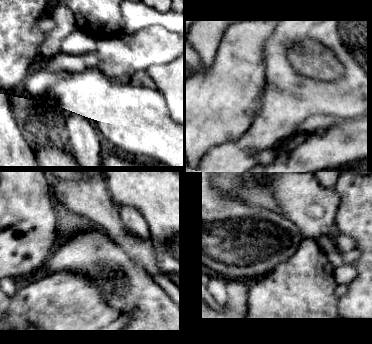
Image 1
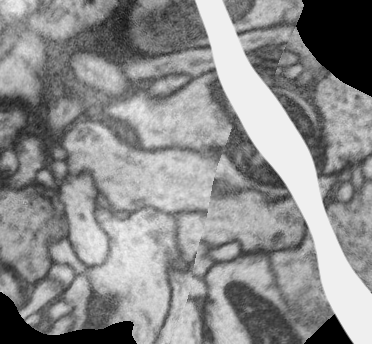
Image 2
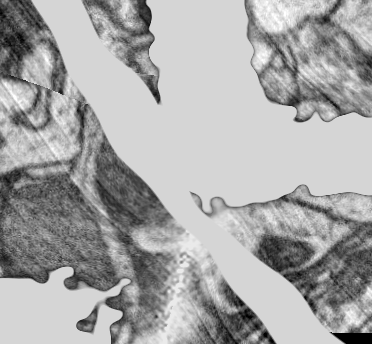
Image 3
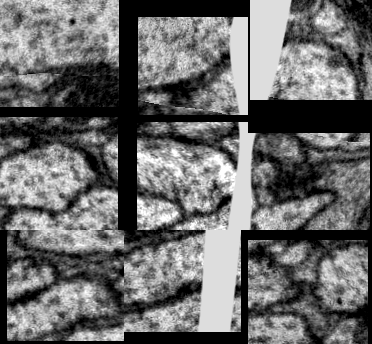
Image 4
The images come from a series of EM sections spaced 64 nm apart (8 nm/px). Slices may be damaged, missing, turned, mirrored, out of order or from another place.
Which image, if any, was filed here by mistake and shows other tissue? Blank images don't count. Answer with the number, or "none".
4

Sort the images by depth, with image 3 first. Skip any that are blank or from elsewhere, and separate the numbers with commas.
3, 2, 1

